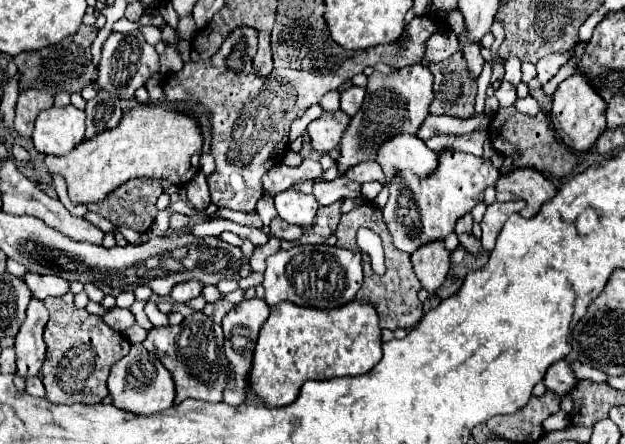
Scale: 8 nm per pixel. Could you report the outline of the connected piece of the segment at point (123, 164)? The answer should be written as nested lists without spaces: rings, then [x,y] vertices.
[[[149,102],[143,106],[131,108],[121,118],[117,128],[101,132],[87,142],[81,142],[77,148],[73,148],[73,152],[65,156],[47,156],[47,172],[57,172],[67,180],[67,192],[73,204],[89,204],[89,202],[103,200],[109,192],[113,192],[119,184],[123,184],[129,178],[167,178],[177,186],[187,184],[199,172],[201,144],[203,144],[201,128],[193,114],[175,112],[165,104]]]

